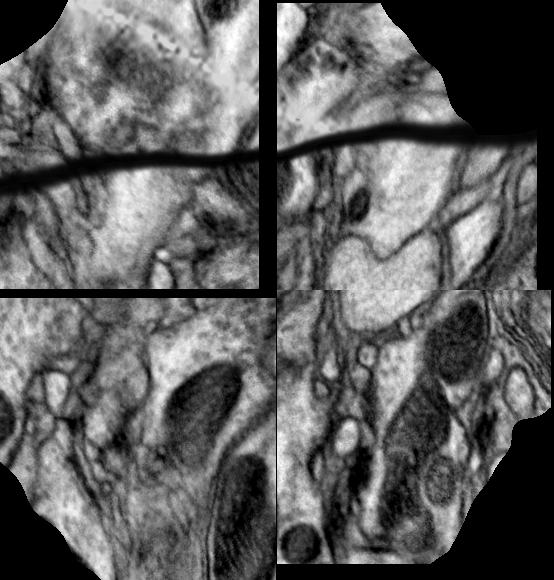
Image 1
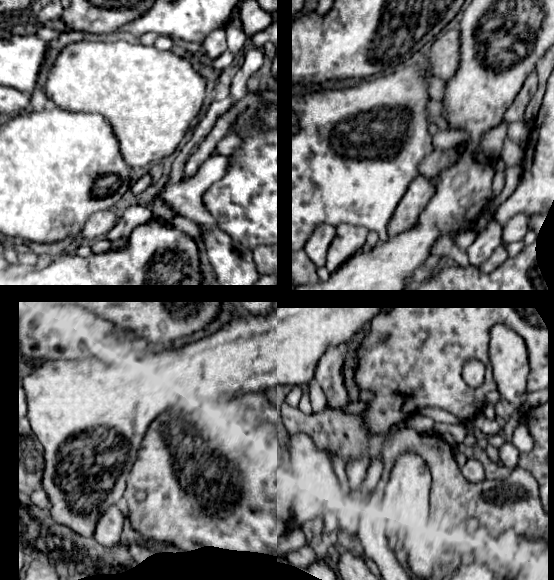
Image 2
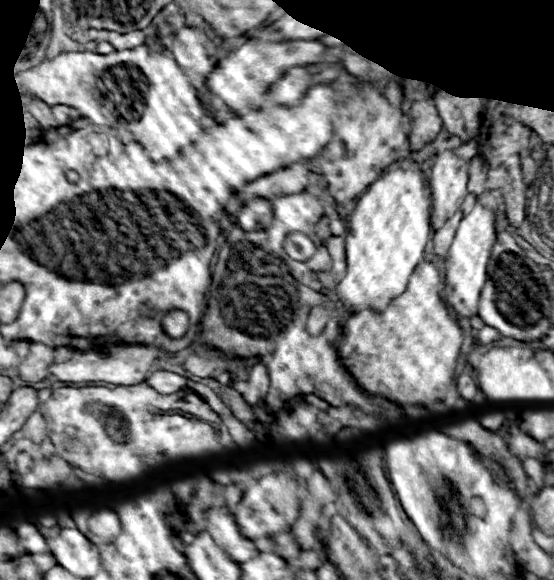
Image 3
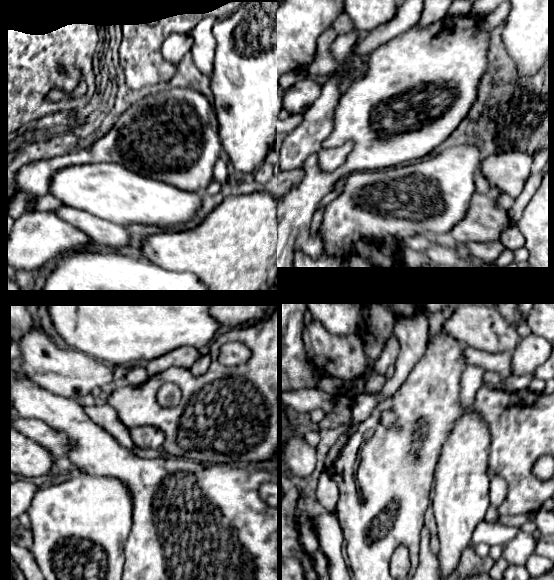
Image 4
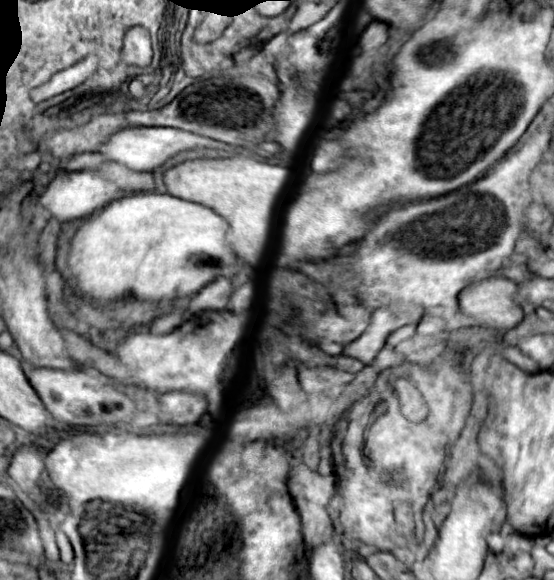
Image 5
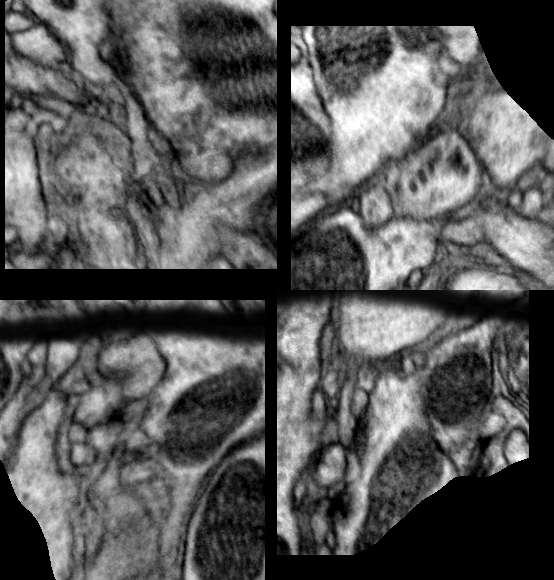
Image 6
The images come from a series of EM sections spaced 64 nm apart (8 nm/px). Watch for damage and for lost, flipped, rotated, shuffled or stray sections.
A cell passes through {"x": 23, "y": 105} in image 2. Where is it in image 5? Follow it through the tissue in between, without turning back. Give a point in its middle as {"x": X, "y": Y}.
{"x": 133, "y": 181}

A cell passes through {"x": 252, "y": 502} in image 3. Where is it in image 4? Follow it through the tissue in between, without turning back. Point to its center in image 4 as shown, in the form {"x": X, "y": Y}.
{"x": 482, "y": 328}

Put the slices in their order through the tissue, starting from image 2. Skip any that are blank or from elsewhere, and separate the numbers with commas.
2, 1, 6, 5, 4, 3

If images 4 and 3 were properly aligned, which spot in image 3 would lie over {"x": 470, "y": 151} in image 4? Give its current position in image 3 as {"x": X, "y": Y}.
{"x": 409, "y": 558}

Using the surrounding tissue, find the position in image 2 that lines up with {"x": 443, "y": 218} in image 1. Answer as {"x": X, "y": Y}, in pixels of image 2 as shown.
{"x": 39, "y": 101}

